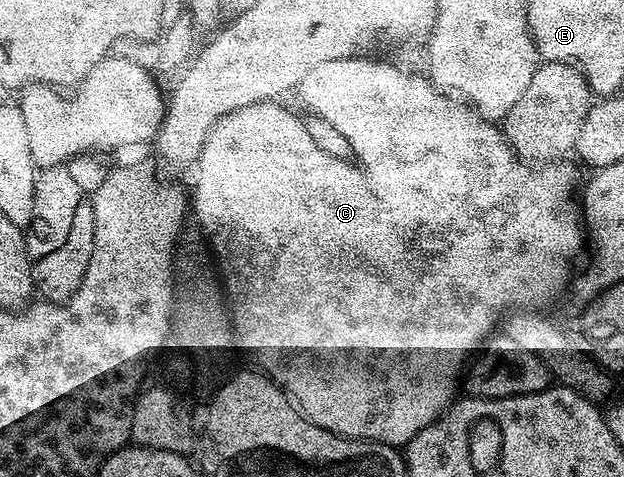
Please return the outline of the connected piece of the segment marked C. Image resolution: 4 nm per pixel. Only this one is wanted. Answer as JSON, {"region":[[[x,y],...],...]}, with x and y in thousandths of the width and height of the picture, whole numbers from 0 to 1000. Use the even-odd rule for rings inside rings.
{"region":[[[580,117],[575,122],[530,126],[529,130],[522,130],[518,140],[519,153],[527,153],[527,164],[521,164],[514,172],[513,237],[522,241],[530,260],[550,277],[550,285],[563,302],[571,335],[579,338],[579,348],[571,348],[566,335],[553,338],[550,333],[538,333],[537,327],[527,327],[518,319],[492,281],[487,254],[481,245],[476,249],[473,241],[462,239],[449,222],[452,218],[449,212],[433,210],[429,214],[417,214],[415,218],[396,218],[396,226],[383,226],[377,235],[357,243],[348,254],[345,268],[338,268],[338,277],[325,302],[325,319],[316,329],[313,342],[316,392],[309,398],[309,415],[306,407],[306,440],[308,447],[309,440],[316,447],[316,465],[322,472],[319,476],[321,488],[325,493],[345,549],[348,541],[348,558],[354,564],[354,583],[361,589],[361,616],[367,623],[364,648],[370,660],[377,725],[381,725],[386,734],[394,734],[412,757],[410,774],[436,792],[463,828],[463,841],[476,853],[479,866],[494,885],[502,885],[506,893],[519,901],[532,901],[534,908],[546,912],[548,918],[564,918],[587,927],[611,927],[615,935],[647,939],[667,910],[678,906],[678,897],[684,897],[684,889],[691,889],[699,876],[705,876],[707,866],[726,849],[729,828],[734,824],[734,820],[731,822],[732,809],[736,818],[736,795],[740,790],[742,769],[772,732],[769,725],[782,713],[784,698],[788,692],[795,694],[798,690],[800,660],[804,654],[827,648],[846,650],[849,646],[867,646],[864,642],[870,639],[897,604],[899,566],[910,562],[912,547],[929,528],[931,516],[934,524],[934,459],[926,426],[921,421],[921,409],[928,398],[928,382],[925,390],[925,356],[912,342],[912,335],[894,335],[885,344],[869,346],[865,352],[856,352],[853,346],[837,340],[829,329],[827,319],[816,306],[816,296],[809,291],[809,275],[801,262],[779,256],[776,247],[764,241],[763,231],[756,222],[734,210],[731,203],[721,201],[718,195],[702,189],[688,170],[686,161],[675,157],[673,164],[668,155],[654,155],[652,149],[641,147],[639,140],[628,138],[623,130],[609,130],[606,122],[604,117]],[[611,340],[630,340],[630,365],[611,365]]]}

